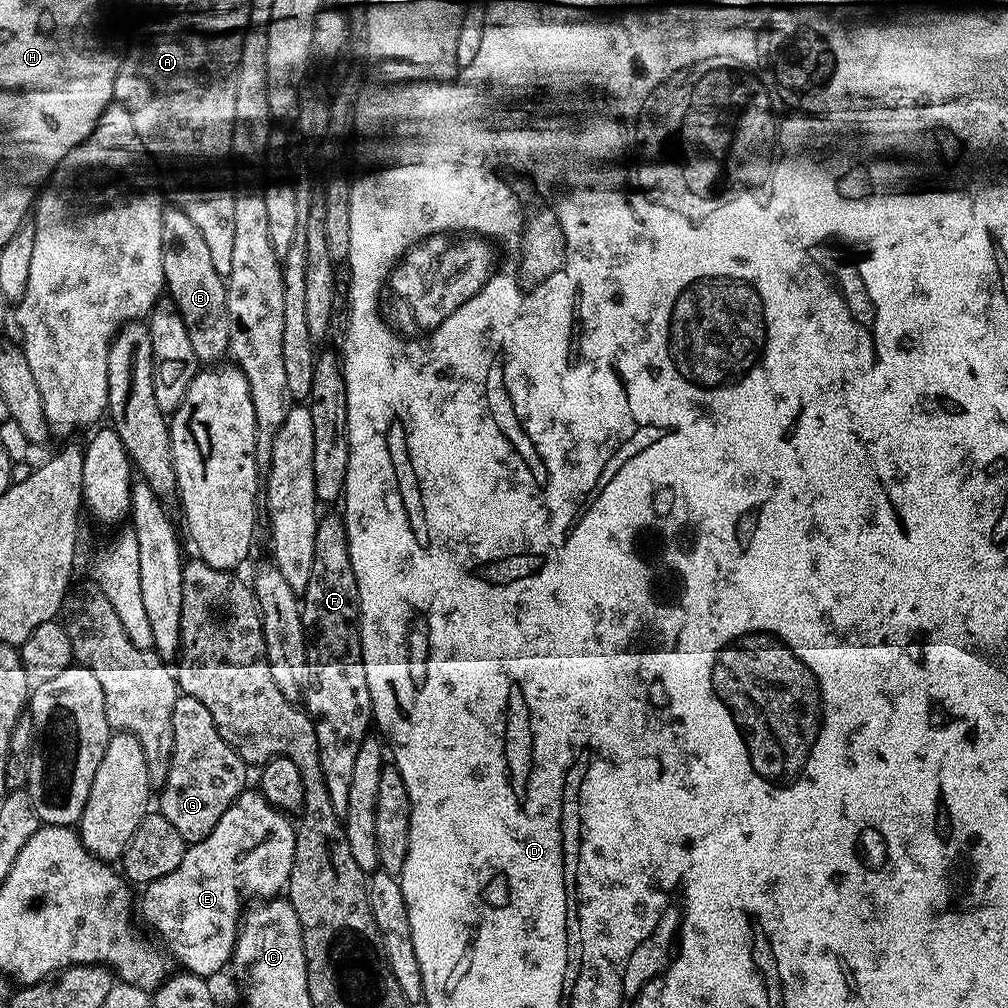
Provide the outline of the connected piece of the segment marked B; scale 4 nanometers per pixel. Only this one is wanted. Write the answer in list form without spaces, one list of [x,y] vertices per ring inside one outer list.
[[[165,207],[162,246],[166,292],[176,305],[178,314],[182,314],[182,322],[186,322],[186,334],[190,334],[190,346],[194,346],[197,361],[204,366],[219,365],[230,352],[228,286],[225,277],[214,270],[210,249],[206,247],[198,226],[194,226],[194,222],[178,207]]]

